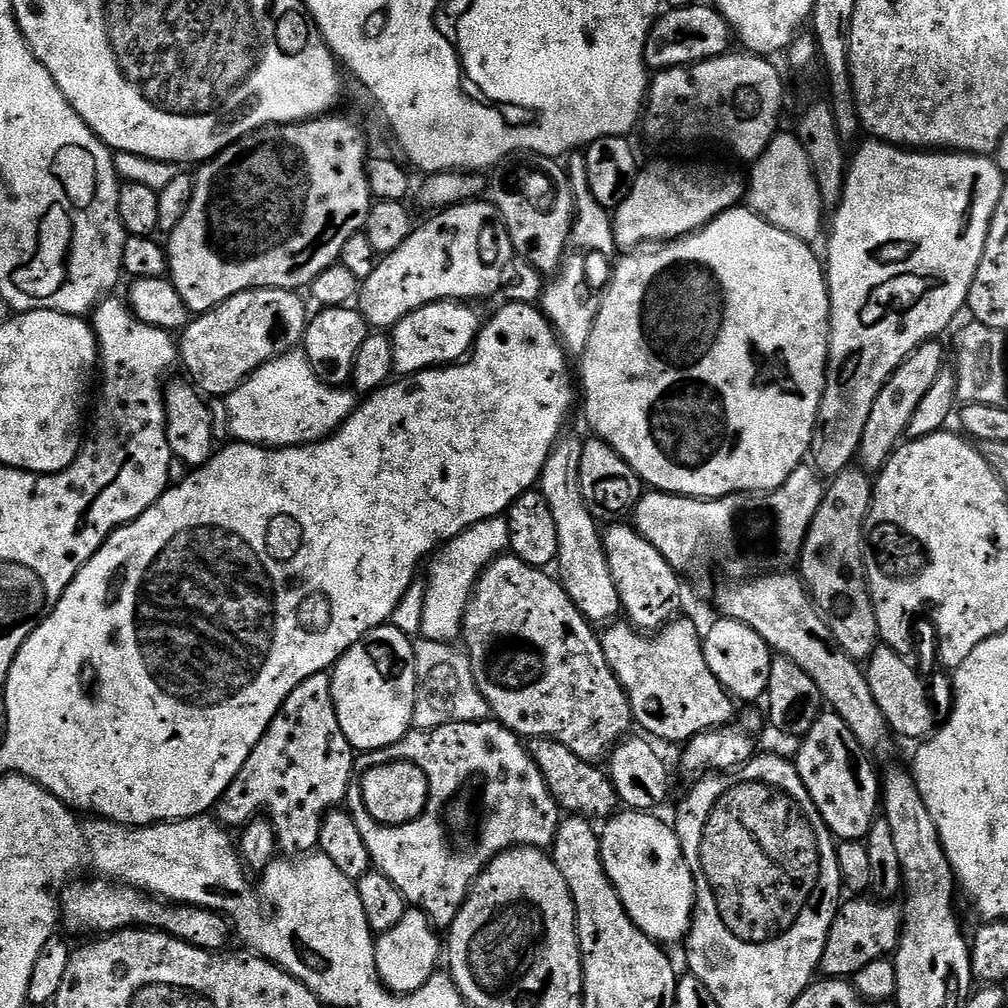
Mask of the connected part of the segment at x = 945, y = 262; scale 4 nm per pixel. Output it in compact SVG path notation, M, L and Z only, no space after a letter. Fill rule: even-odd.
M875 138L867 139L856 153L851 153L848 177L844 180L844 193L830 216L832 233L828 236L828 260L826 256L828 297L832 307L828 333L828 373L824 379L824 393L818 410L816 429L812 435L810 453L810 463L821 477L834 477L850 467L857 459L862 433L866 430L867 420L870 419L870 410L874 410L874 398L878 398L882 386L886 386L886 382L894 374L894 370L898 370L898 366L902 366L904 359L910 354L914 354L914 350L918 350L918 346L922 346L927 340L943 337L942 334L951 326L952 319L960 311L962 313L965 311L970 286L974 282L974 274L978 270L978 262L982 262L986 234L990 230L994 210L1002 198L1002 190L1005 187L1005 173L1001 172L995 159L988 154L965 154L951 150L909 150Z

